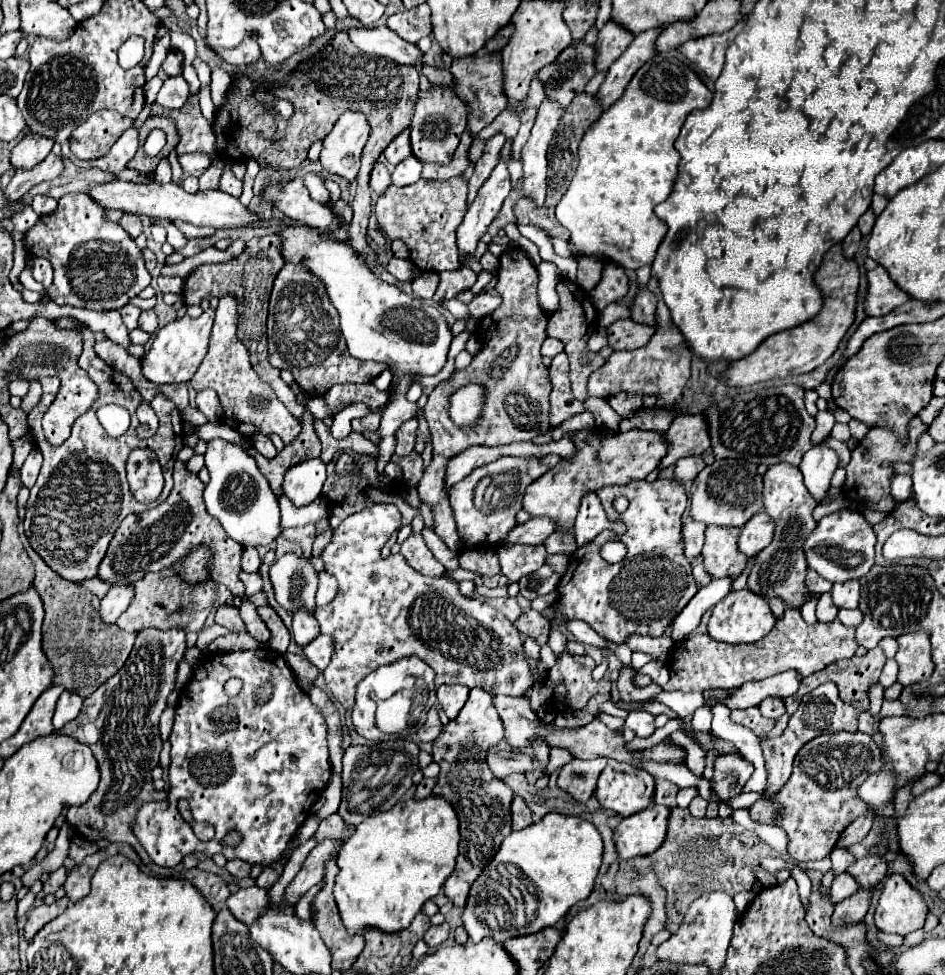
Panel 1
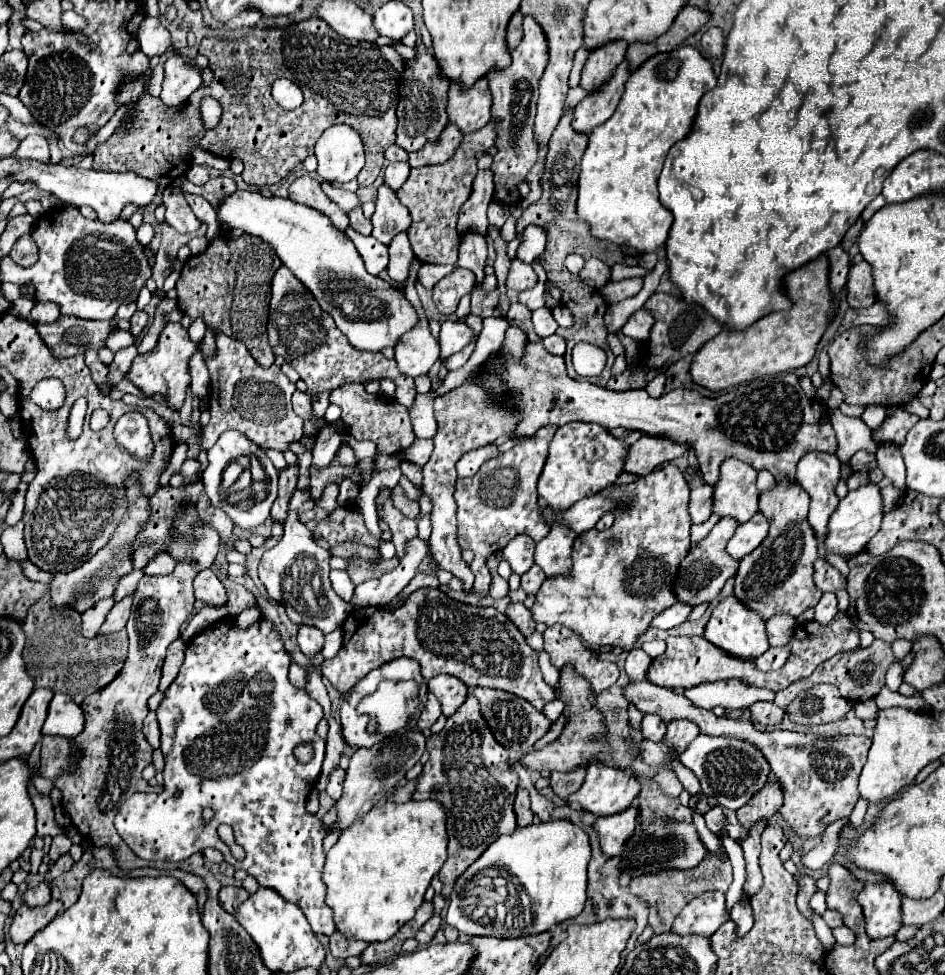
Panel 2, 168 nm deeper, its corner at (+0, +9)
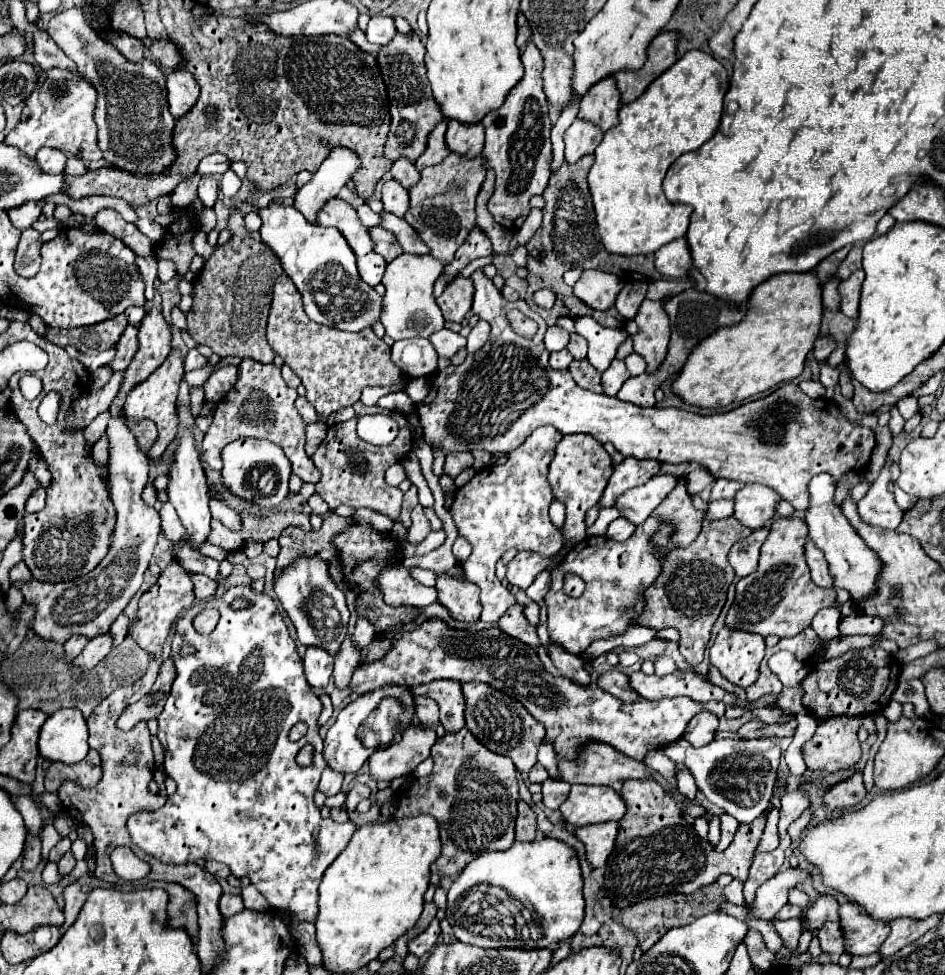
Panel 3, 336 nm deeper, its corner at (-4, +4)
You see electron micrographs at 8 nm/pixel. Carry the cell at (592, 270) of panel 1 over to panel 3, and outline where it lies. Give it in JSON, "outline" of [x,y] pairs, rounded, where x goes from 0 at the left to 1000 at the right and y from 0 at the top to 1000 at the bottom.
{"outline":[[[618,278],[614,288],[607,292],[607,303],[624,313],[631,319],[641,319],[650,313],[654,301],[658,296],[658,288],[639,278]]]}

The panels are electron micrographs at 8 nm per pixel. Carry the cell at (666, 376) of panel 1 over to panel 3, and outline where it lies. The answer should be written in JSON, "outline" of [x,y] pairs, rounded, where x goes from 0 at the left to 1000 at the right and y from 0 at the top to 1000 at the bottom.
{"outline":[[[650,368],[646,372],[646,376],[637,383],[637,397],[639,397],[639,403],[643,407],[652,407],[652,403],[656,401],[656,397],[660,395],[660,391],[667,387],[660,370],[654,370]]]}

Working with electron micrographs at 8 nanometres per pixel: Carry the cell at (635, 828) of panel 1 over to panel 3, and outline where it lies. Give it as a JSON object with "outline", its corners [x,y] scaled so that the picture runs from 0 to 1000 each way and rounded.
{"outline":[[[650,842],[637,844],[637,846],[620,846],[607,852],[610,861],[618,865],[620,881],[629,891],[641,887],[641,881],[650,871],[652,854],[654,854],[654,844]]]}

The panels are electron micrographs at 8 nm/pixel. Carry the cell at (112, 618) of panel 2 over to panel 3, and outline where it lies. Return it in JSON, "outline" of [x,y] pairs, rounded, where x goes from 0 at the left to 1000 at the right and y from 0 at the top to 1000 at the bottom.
{"outline":[[[114,649],[106,651],[89,664],[89,668],[76,678],[76,682],[87,686],[99,686],[99,682],[104,682],[116,670],[116,666],[119,666],[119,653]]]}

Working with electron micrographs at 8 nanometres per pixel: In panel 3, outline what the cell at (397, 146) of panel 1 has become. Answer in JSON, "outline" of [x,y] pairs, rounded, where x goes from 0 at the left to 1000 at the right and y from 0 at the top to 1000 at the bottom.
{"outline":[[[421,163],[421,165],[415,169],[413,177],[415,177],[415,182],[417,182],[419,186],[423,186],[423,190],[425,190],[428,194],[438,192],[438,188],[440,188],[442,182],[444,182],[442,173],[440,173],[432,163]]]}

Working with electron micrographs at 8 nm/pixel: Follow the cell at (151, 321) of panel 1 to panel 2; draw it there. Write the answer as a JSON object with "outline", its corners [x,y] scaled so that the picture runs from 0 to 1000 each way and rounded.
{"outline":[[[146,318],[146,320],[140,324],[138,332],[140,332],[140,338],[138,338],[138,341],[140,341],[142,345],[148,345],[148,343],[152,341],[154,332],[157,332],[157,322],[154,322],[152,318]]]}

